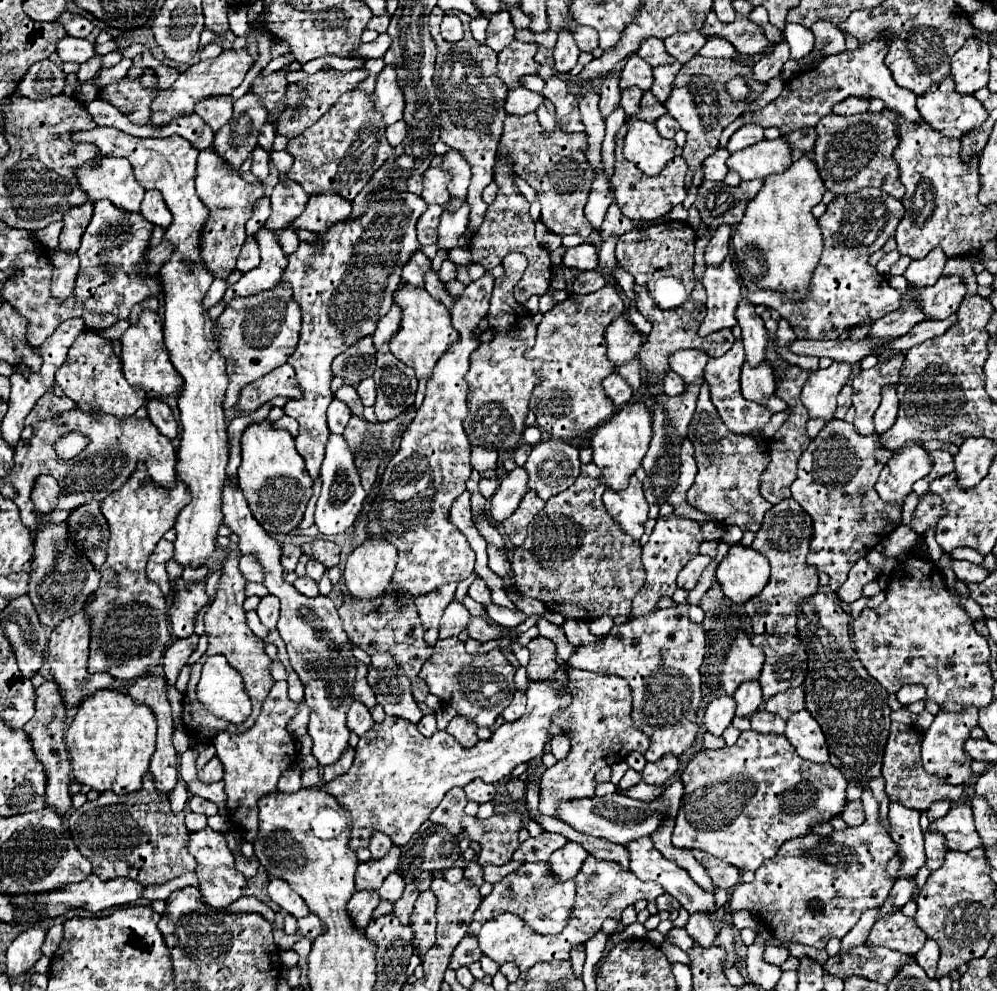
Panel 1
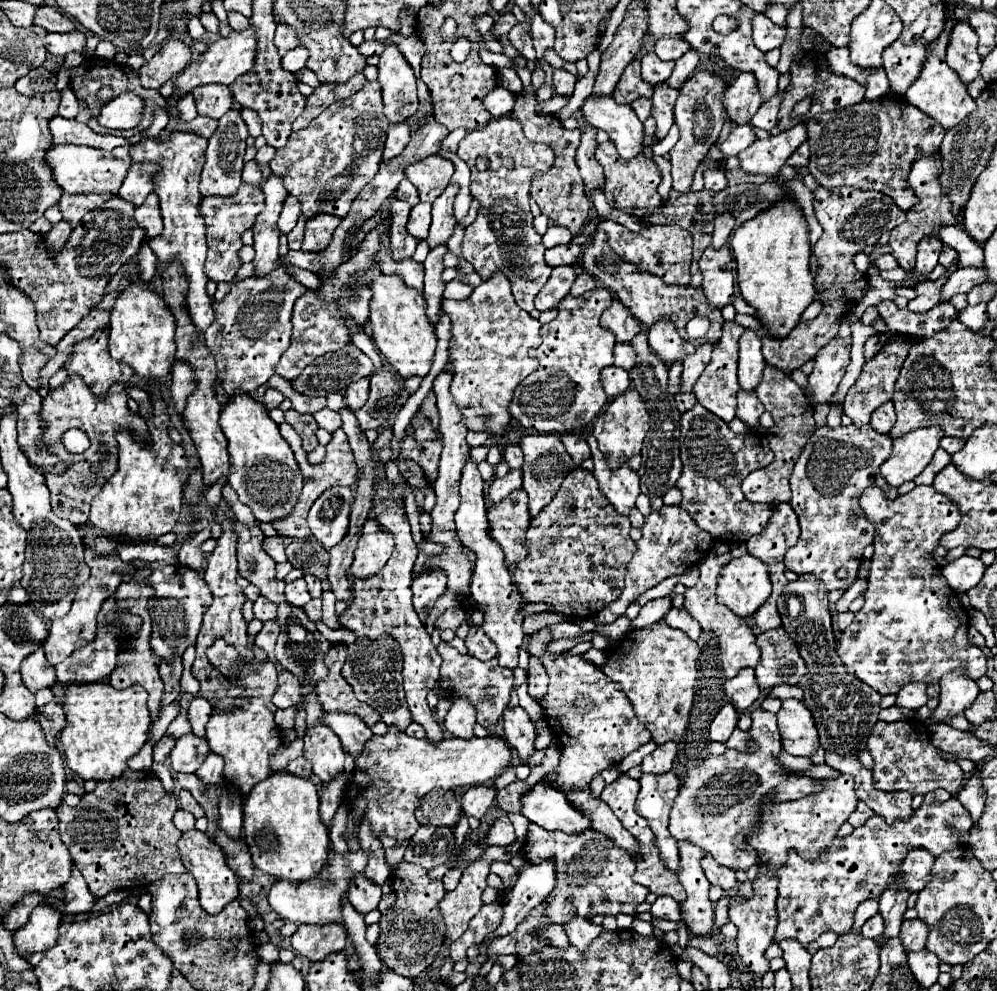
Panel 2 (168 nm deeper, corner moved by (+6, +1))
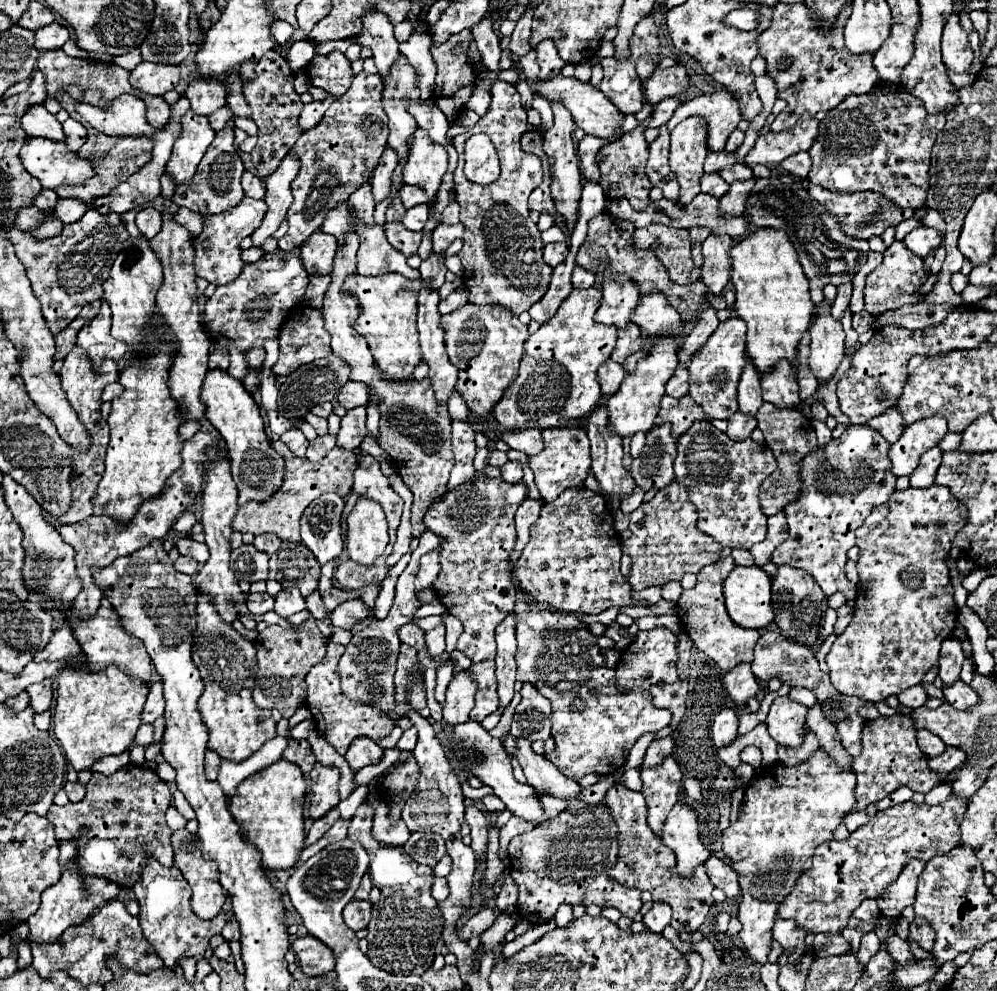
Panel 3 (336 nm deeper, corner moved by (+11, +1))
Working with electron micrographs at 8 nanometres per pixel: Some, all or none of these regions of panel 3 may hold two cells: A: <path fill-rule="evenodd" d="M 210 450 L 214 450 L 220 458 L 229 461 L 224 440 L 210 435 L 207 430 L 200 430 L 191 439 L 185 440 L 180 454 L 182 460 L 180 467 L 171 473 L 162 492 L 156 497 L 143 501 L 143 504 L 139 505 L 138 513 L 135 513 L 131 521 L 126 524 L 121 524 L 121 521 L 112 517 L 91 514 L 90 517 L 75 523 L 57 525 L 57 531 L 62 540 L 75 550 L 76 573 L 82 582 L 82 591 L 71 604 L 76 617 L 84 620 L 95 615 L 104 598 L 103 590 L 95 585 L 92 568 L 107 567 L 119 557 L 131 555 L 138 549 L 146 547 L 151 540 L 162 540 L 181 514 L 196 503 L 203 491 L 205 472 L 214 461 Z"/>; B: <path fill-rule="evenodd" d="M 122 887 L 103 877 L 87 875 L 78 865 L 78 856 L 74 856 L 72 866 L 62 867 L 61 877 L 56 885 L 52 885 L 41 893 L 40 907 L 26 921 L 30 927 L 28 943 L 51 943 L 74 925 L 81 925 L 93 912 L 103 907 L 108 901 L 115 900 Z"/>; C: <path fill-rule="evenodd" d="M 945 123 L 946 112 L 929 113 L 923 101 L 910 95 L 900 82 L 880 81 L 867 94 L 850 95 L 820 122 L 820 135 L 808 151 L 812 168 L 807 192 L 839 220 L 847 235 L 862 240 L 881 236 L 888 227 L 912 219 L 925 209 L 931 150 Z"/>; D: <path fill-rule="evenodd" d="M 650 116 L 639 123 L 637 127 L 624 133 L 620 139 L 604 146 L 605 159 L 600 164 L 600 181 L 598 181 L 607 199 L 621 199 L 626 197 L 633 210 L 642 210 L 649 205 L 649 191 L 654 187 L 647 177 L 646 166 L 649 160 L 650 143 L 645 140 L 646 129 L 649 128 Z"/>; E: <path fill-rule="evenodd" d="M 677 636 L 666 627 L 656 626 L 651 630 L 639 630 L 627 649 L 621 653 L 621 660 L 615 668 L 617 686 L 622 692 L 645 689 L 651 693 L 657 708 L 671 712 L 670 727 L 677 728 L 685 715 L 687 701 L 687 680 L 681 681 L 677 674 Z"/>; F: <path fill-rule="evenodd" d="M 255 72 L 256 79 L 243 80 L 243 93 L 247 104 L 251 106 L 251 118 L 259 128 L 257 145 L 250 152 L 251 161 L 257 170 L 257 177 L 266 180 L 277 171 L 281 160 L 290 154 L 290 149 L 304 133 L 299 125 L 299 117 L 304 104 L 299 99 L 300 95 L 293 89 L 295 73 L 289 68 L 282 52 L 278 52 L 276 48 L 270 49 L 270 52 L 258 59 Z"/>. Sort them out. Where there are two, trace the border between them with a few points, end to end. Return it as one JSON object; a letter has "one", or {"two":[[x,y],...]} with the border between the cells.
{"A":"one","B":"one","C":{"two":[[807,183],[820,184],[834,192],[880,192],[898,206],[913,208],[917,212]]},"D":"one","E":"one","F":"one"}

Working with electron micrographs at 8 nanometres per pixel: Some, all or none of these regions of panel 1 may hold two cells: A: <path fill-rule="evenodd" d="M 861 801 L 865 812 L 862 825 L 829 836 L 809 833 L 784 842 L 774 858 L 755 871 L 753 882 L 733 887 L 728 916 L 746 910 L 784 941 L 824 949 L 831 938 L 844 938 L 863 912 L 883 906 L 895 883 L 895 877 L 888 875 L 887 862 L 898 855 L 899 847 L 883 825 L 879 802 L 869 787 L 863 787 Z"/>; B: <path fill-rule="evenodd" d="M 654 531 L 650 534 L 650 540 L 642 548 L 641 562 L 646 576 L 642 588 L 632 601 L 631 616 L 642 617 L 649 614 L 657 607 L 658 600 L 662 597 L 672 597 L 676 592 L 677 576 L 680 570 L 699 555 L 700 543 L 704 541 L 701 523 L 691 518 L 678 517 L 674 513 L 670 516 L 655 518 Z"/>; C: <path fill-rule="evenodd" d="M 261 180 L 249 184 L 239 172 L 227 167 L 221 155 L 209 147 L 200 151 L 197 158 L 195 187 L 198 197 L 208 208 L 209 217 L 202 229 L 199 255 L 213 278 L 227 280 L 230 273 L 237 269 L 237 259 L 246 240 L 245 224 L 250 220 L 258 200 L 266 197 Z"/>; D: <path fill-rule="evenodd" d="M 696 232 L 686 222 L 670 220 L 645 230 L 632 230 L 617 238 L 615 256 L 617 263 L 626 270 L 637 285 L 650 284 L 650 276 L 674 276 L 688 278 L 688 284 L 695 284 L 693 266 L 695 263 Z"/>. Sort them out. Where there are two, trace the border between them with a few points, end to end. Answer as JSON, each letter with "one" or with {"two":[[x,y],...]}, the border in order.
{"A":"one","B":"one","C":"one","D":"one"}

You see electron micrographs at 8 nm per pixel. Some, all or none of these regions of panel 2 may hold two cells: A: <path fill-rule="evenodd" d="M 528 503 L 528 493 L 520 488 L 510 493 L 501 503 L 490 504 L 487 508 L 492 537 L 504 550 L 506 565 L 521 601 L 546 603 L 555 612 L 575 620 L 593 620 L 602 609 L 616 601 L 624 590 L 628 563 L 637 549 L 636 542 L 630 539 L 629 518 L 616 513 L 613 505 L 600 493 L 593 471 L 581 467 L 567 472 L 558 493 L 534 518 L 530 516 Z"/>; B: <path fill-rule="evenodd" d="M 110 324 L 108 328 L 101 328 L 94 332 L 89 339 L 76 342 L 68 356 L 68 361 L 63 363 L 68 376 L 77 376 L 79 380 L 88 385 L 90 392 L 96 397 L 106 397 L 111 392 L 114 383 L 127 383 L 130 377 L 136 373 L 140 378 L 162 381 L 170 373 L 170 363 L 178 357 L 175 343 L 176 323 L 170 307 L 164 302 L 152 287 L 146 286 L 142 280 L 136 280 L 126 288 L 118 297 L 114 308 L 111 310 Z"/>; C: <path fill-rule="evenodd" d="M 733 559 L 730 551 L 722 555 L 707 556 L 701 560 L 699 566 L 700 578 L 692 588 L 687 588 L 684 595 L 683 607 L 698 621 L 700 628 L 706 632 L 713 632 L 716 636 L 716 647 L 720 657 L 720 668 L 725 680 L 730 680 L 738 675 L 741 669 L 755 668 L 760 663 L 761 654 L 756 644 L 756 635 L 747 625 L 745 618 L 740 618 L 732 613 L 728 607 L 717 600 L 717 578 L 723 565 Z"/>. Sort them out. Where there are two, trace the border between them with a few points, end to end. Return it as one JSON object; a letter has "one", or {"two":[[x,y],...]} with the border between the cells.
{"A":{"two":[[531,518],[524,540],[527,552],[510,571]]},"B":{"two":[[108,328],[107,347],[109,355],[117,362],[127,364],[135,372]]},"C":"one"}

